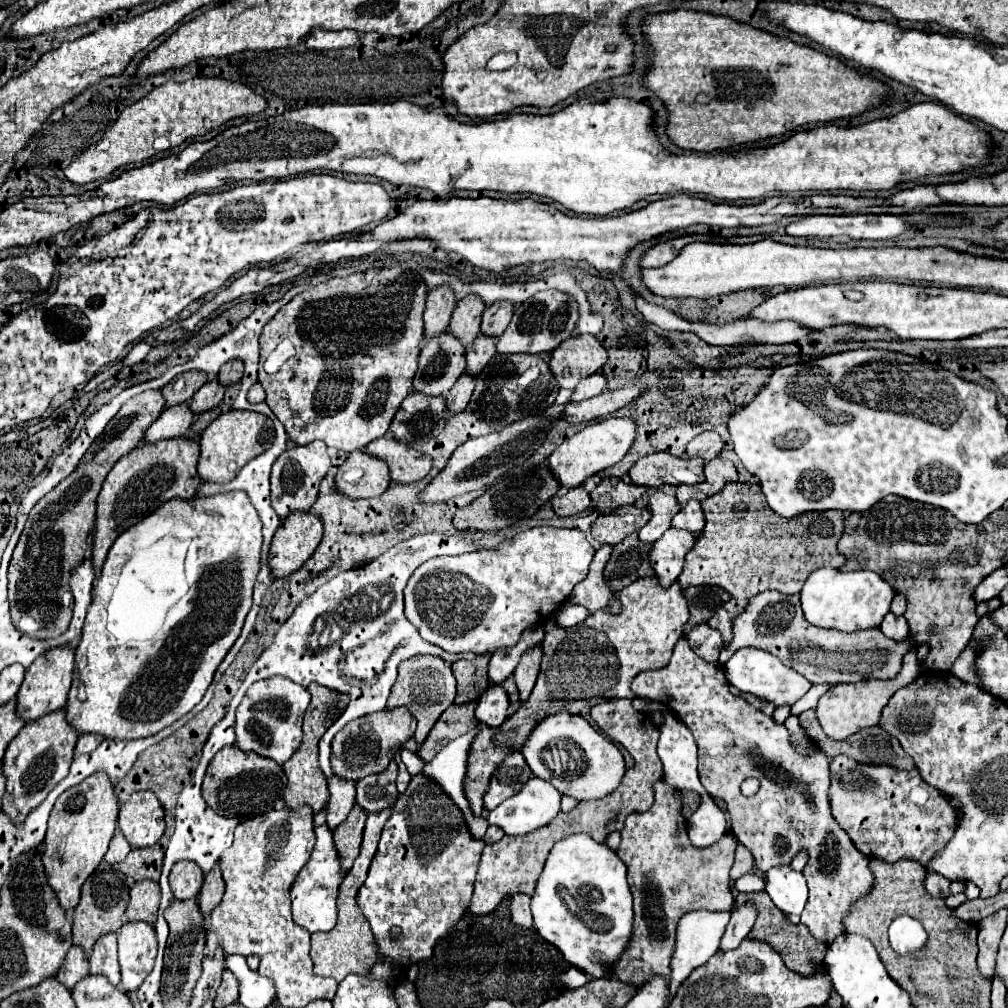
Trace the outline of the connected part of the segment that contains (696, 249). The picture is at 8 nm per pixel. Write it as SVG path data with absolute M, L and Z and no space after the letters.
M692 242L662 268L642 268L642 282L646 288L662 298L714 298L736 290L752 288L752 244L710 244Z

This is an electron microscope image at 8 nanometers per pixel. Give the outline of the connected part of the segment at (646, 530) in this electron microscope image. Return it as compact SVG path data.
M656 492L650 496L648 500L648 510L652 514L652 518L648 520L648 524L638 532L638 538L642 542L656 542L668 528L670 528L670 520L674 518L674 514L680 510L680 504L676 502L674 496L664 494L664 492Z

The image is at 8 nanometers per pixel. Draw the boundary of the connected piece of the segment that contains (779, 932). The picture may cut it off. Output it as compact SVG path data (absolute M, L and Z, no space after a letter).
M766 892L738 894L738 896L736 896L736 904L742 904L742 902L746 902L746 900L752 900L752 902L756 904L756 908L758 908L758 920L756 920L756 924L754 924L754 928L752 928L752 932L750 932L748 936L750 936L750 938L756 938L756 940L768 942L776 952L782 954L784 964L786 964L790 970L794 970L794 972L798 972L798 974L802 974L802 976L812 976L812 974L814 974L812 962L820 964L820 962L824 960L826 946L824 946L822 942L818 942L816 938L812 938L810 930L808 930L804 924L792 924L792 922L788 922L788 920L782 916L782 912L770 902L770 898L768 898Z

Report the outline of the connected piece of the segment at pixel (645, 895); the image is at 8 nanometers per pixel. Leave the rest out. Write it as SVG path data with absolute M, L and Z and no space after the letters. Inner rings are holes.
M664 780L654 784L654 804L650 810L630 814L624 822L622 842L616 854L628 868L628 884L634 896L634 930L622 958L612 968L612 978L642 986L650 974L670 978L670 956L678 920L692 910L730 910L734 896L728 872L738 846L732 834L708 848L694 848L682 818L680 792Z

